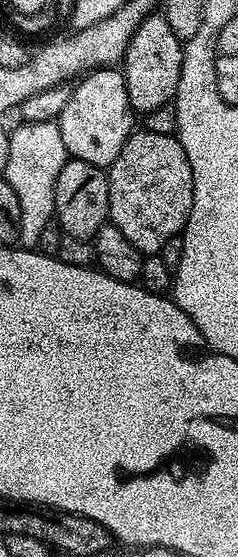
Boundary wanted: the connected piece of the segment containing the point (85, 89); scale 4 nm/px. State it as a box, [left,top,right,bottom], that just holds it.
[59,66,135,169]

